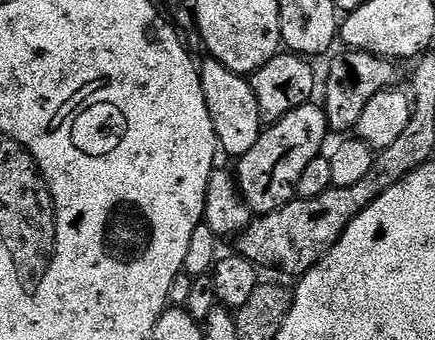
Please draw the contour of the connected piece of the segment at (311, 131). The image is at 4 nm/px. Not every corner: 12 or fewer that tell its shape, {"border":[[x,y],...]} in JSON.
{"border":[[311,101],[269,124],[237,160],[255,216],[296,198],[323,154],[325,110]]}

